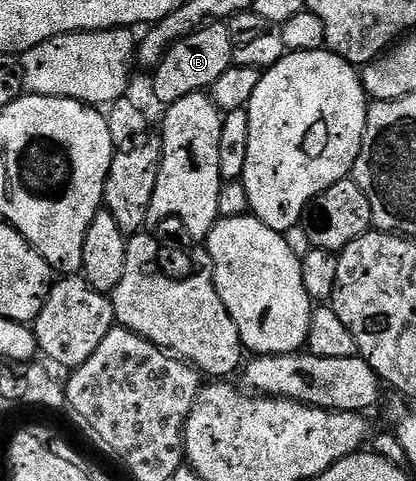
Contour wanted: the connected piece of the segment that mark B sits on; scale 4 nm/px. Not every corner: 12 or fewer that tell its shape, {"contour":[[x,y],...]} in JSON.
{"contour":[[227,26],[176,40],[154,69],[161,105],[207,92],[233,66]]}

